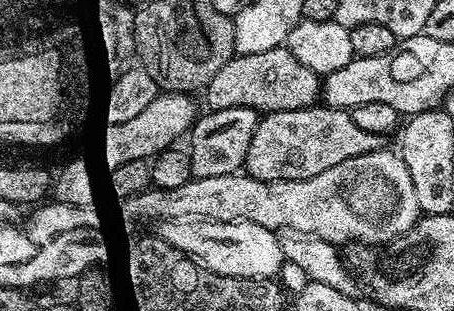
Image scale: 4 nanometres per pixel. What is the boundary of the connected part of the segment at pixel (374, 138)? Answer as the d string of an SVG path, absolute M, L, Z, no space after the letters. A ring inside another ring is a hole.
M318 103L301 110L264 114L251 135L251 143L247 143L243 169L248 176L264 181L315 179L315 175L327 171L327 167L335 167L335 163L343 163L343 159L365 155L382 148L382 145L382 134L355 127L350 110L331 109Z

